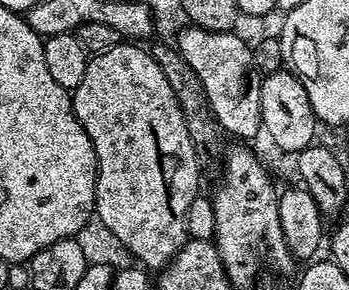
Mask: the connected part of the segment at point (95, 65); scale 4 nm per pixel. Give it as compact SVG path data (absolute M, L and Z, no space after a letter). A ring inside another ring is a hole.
M123 42L115 46L115 50L107 50L107 54L89 57L87 74L83 74L83 82L79 82L77 88L72 89L73 109L83 126L87 130L87 138L91 138L91 146L95 146L97 155L97 203L95 205L96 219L101 219L101 224L134 256L138 265L149 270L160 270L173 259L173 256L182 248L185 241L189 239L187 230L187 209L191 202L199 195L197 188L197 163L199 157L195 146L191 142L191 134L187 130L187 122L183 118L183 110L175 98L175 90L171 90L171 82L163 75L159 62L155 62L152 51L143 49L133 42Z

